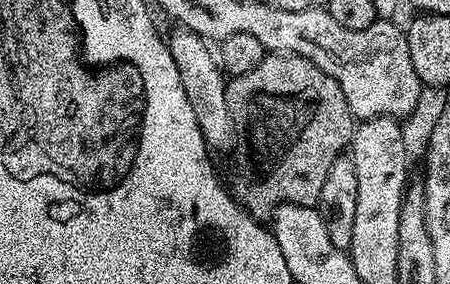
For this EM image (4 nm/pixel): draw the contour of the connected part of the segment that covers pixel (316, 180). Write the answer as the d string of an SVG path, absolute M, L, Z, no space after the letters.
M270 52L267 53L264 60L260 60L260 64L256 64L256 68L252 68L252 72L244 72L244 76L233 76L227 81L226 100L228 116L234 122L234 137L236 147L238 146L238 166L242 169L234 178L233 197L238 199L240 205L252 217L259 220L269 219L274 211L286 202L317 207L320 200L320 188L324 188L324 178L328 176L328 168L332 168L336 159L343 157L344 151L349 147L352 140L356 125L354 114L348 108L348 100L344 100L344 92L340 92L340 84L336 80L332 80L332 76L328 76L328 72L320 72L320 68L316 68L316 64L312 64L312 60L301 58L295 54Z

